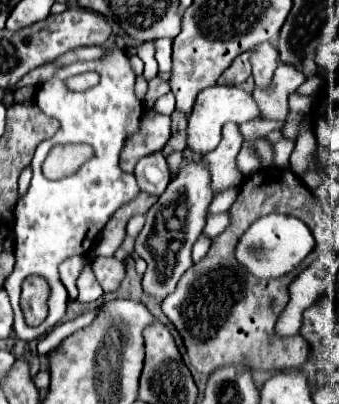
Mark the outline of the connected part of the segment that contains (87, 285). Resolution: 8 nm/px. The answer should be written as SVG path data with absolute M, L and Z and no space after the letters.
M85 268L77 280L77 288L79 288L79 302L83 304L89 304L89 302L95 302L99 296L103 296L103 290L101 286L95 282L95 276L91 272L91 268Z

